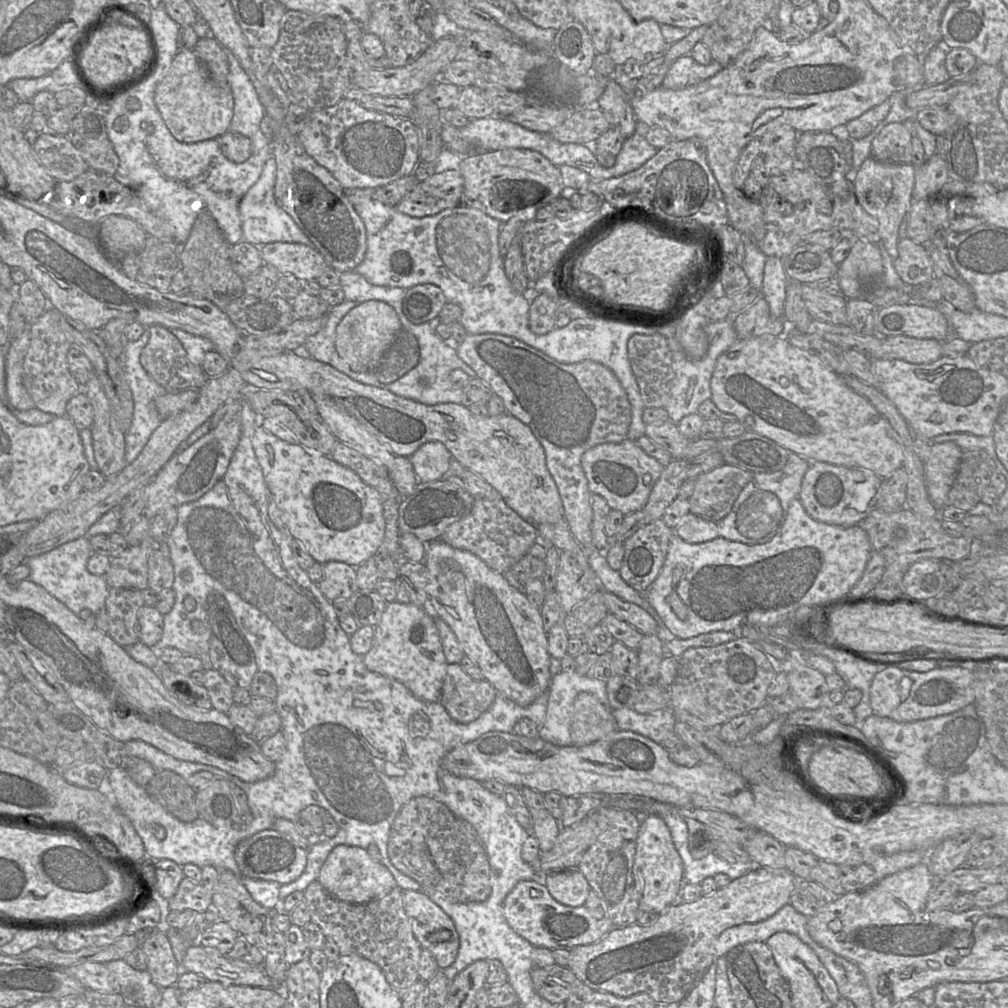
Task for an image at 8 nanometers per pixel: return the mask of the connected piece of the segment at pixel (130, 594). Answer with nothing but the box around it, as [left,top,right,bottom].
[104,588,144,647]

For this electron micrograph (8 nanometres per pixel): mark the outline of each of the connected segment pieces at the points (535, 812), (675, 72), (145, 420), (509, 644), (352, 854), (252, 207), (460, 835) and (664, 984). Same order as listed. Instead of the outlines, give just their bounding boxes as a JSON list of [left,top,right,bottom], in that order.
[[521,787,562,853],[661,55,723,89],[121,329,168,464],[423,539,552,707],[317,845,397,904],[239,156,314,247],[388,796,492,903],[569,867,800,1004]]

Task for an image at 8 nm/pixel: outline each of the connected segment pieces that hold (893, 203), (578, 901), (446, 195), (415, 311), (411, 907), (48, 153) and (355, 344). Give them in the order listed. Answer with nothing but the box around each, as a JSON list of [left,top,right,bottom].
[[853,157,915,259],[544,868,592,907],[396,170,464,217],[402,284,447,324],[403,890,460,969],[32,133,90,181],[335,301,401,372]]

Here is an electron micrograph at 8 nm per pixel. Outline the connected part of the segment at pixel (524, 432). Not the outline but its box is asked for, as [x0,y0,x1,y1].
[242,351,565,525]

